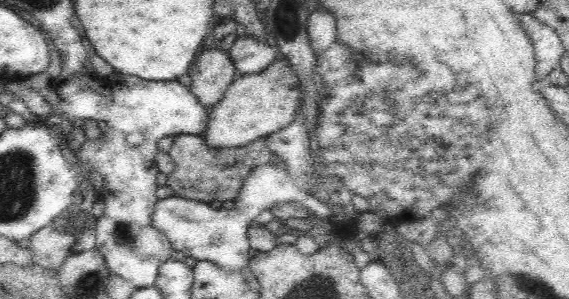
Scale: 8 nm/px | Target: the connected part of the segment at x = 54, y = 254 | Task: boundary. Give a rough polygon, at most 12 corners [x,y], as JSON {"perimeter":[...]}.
{"perimeter":[[53,224],[30,236],[32,263],[55,271],[76,238]]}

